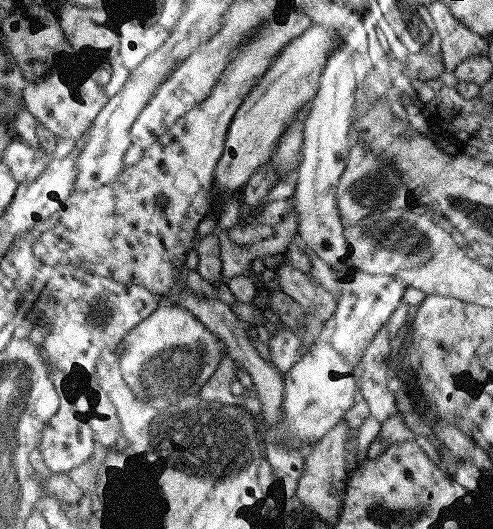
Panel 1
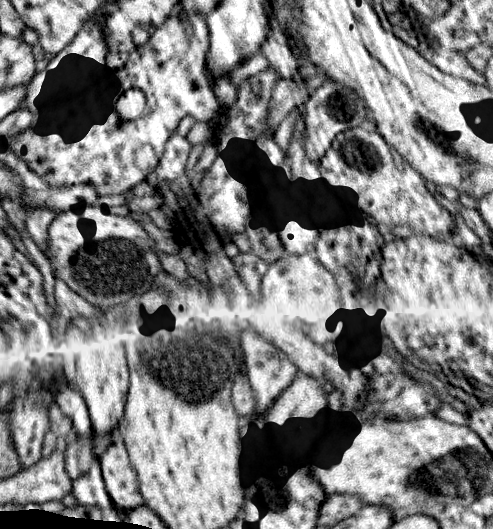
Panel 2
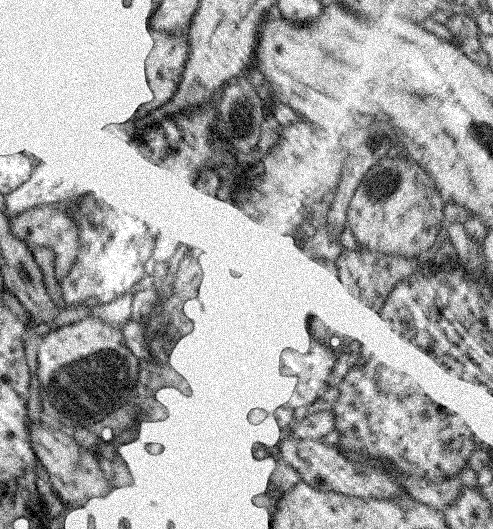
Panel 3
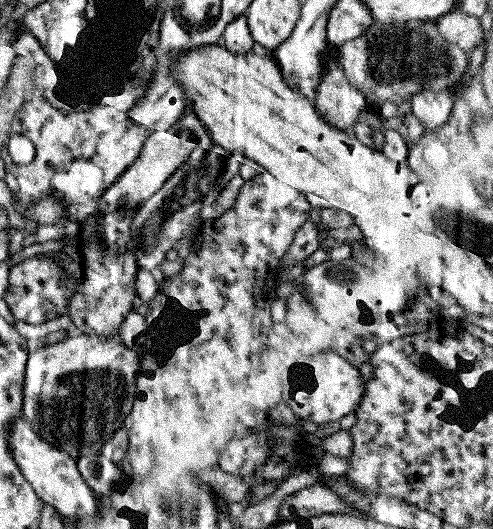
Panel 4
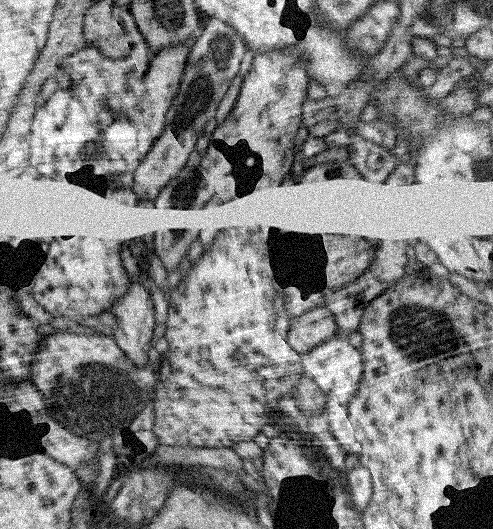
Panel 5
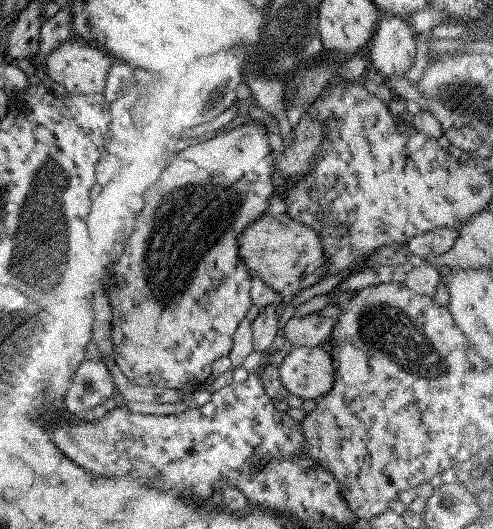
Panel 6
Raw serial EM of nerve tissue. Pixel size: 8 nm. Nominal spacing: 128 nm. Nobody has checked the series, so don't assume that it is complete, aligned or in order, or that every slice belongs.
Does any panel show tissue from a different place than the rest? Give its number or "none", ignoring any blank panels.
none

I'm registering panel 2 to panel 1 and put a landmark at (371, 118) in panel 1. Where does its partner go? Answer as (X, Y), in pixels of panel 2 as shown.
(337, 25)

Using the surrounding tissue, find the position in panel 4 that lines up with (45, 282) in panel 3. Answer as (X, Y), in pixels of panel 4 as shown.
(41, 301)

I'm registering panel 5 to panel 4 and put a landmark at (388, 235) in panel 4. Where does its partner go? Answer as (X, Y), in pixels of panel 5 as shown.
(389, 128)

